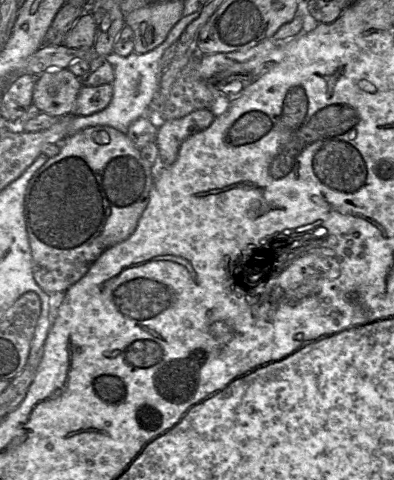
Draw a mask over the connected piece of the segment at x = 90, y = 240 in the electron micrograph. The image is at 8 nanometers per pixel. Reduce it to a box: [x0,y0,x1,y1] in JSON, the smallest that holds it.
[25,125,152,293]

